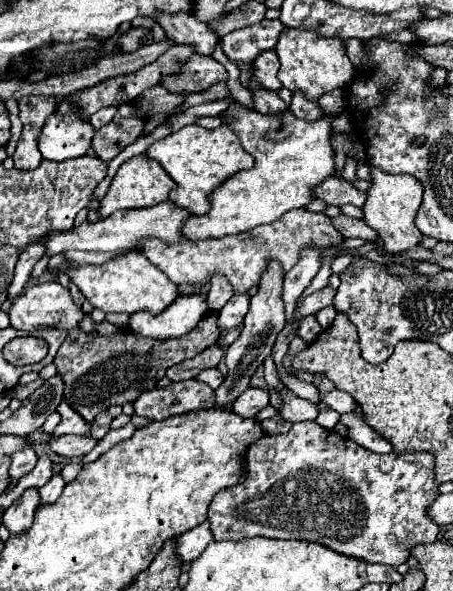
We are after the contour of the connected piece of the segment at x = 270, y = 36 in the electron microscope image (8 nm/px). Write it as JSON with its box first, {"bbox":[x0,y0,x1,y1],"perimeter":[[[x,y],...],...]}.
{"bbox":[221,19,283,87],"perimeter":[[[263,19],[255,25],[237,29],[221,39],[225,55],[241,69],[243,87],[247,87],[247,65],[251,65],[261,51],[273,49],[281,31],[283,23],[279,19]]]}

